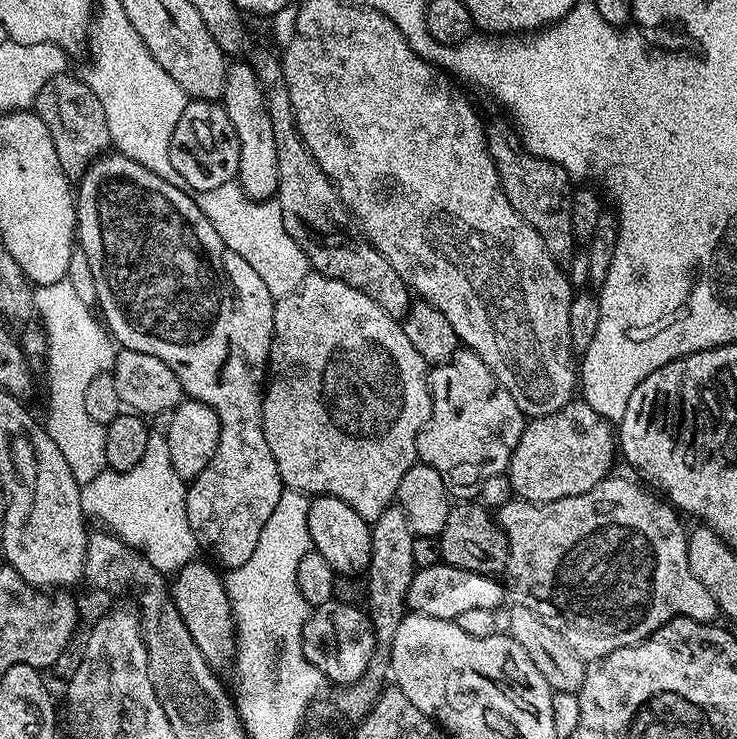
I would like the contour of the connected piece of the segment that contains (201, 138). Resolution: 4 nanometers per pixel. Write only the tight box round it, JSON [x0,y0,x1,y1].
[168,100,240,193]

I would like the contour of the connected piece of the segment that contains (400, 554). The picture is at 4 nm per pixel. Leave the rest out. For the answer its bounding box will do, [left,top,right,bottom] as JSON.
[340,506,418,722]

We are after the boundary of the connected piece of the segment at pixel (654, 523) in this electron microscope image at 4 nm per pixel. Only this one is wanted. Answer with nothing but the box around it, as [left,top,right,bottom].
[498,475,718,662]

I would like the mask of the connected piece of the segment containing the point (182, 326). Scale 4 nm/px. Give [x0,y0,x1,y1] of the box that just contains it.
[76,154,284,570]

